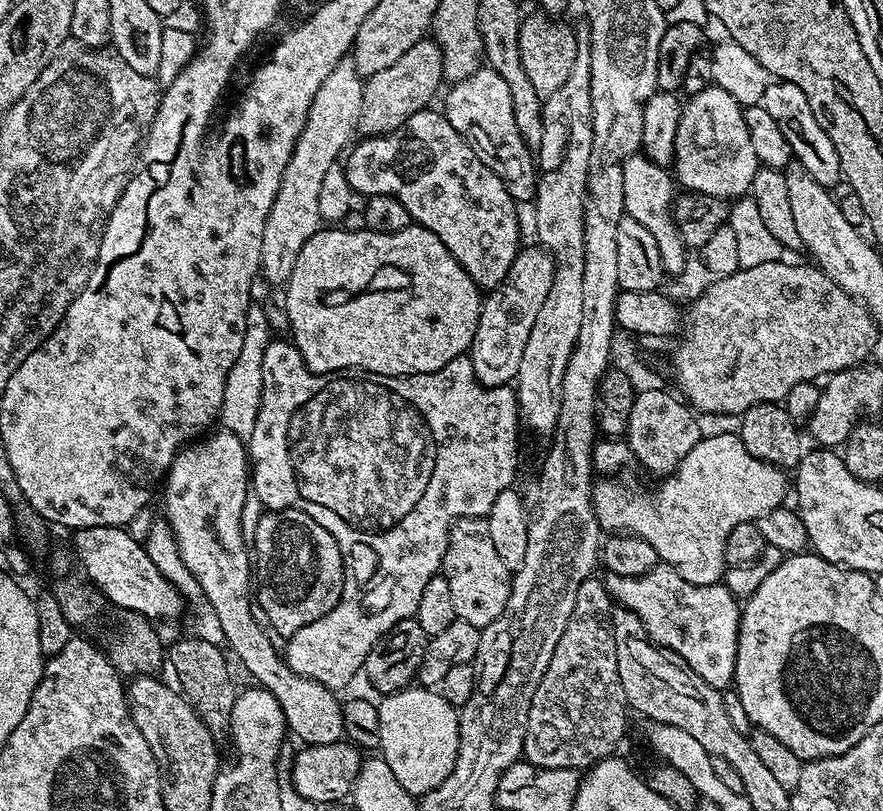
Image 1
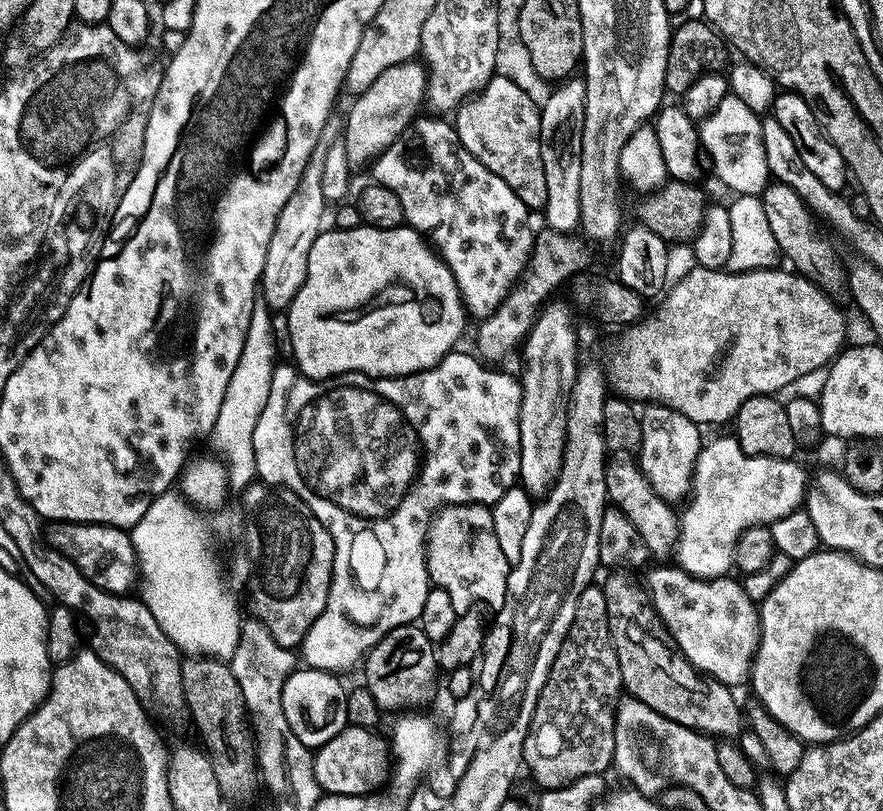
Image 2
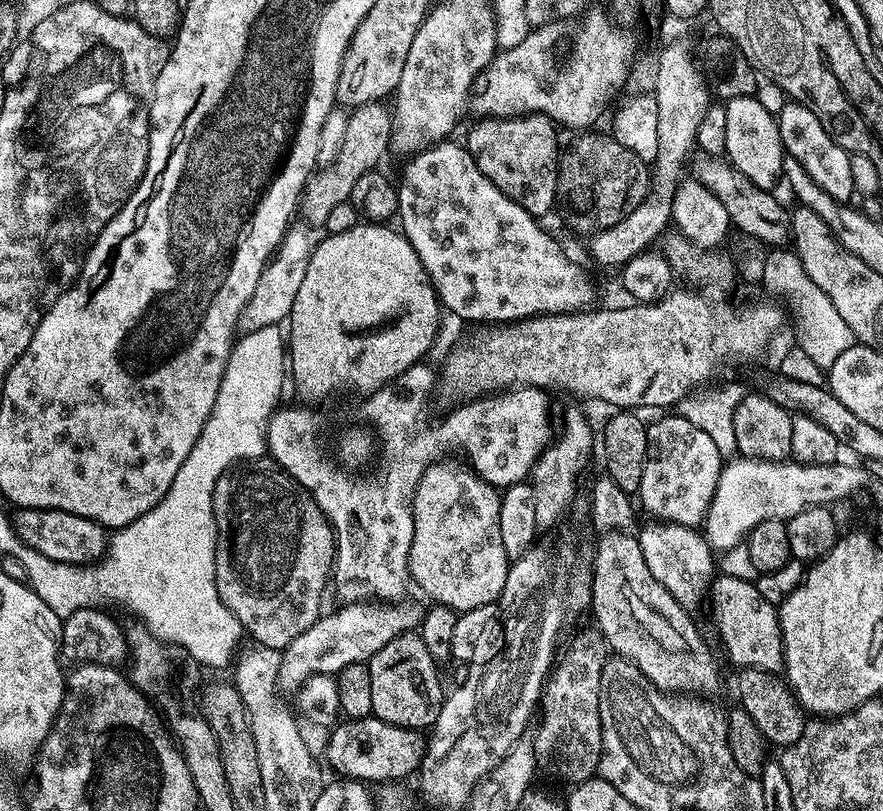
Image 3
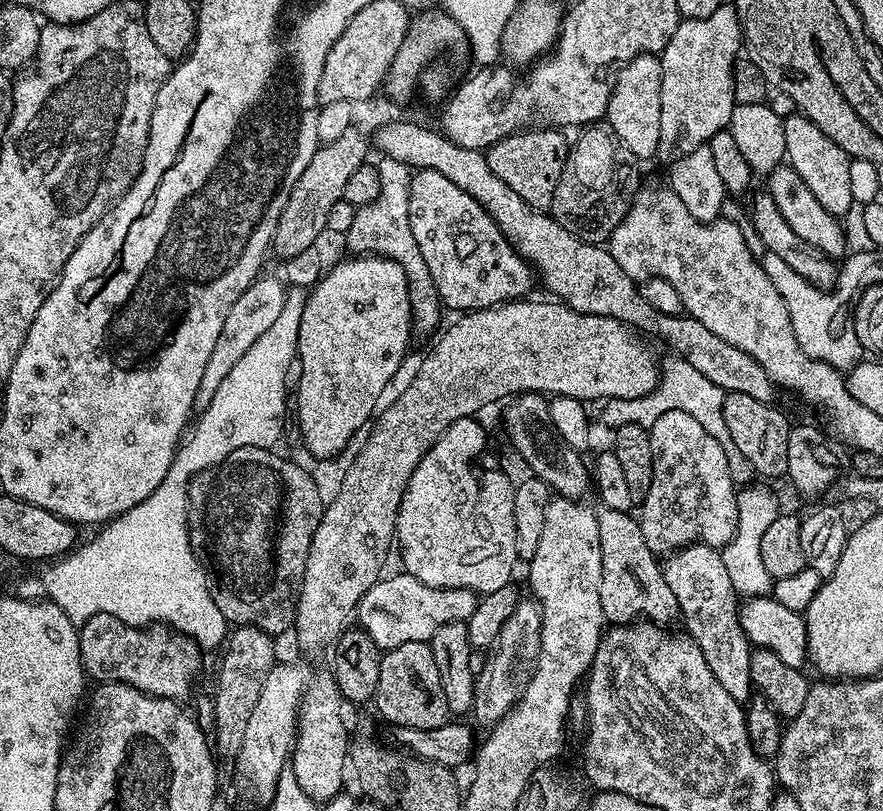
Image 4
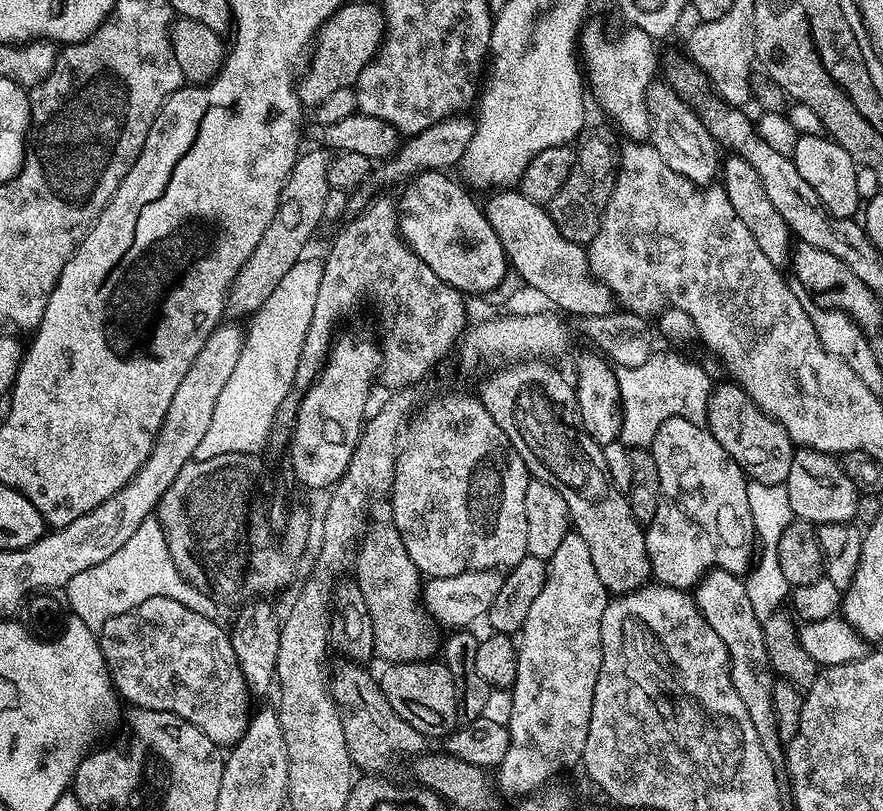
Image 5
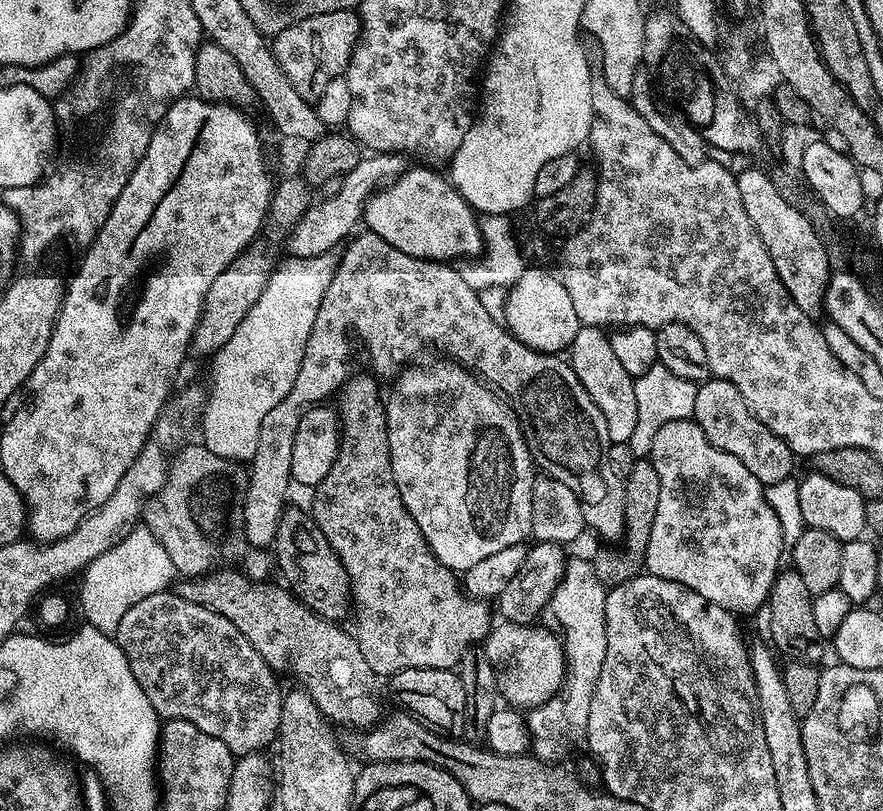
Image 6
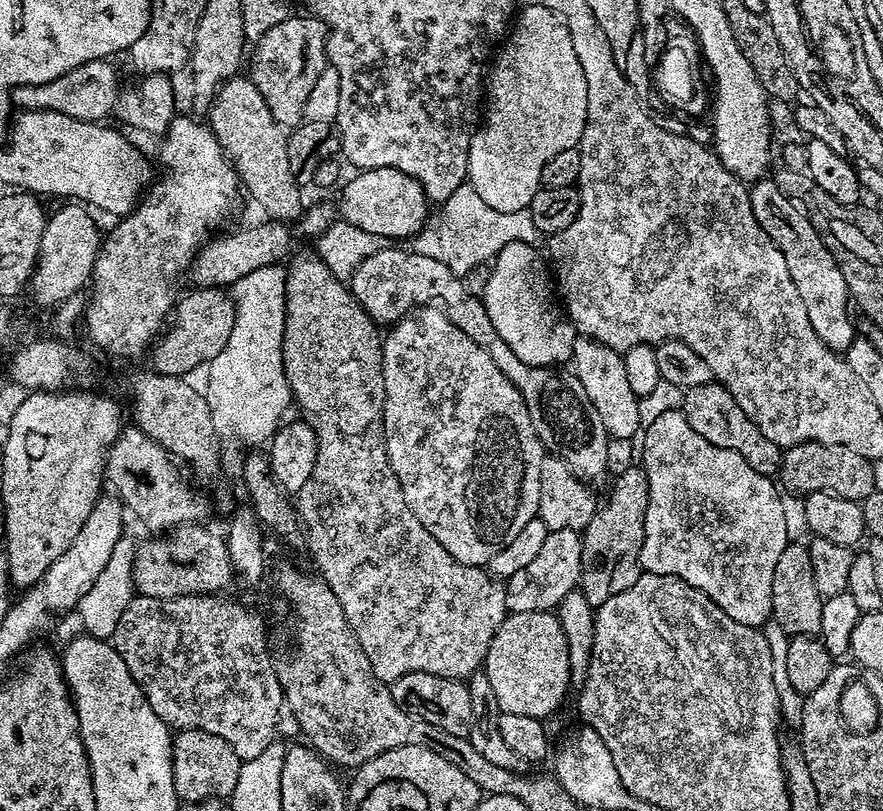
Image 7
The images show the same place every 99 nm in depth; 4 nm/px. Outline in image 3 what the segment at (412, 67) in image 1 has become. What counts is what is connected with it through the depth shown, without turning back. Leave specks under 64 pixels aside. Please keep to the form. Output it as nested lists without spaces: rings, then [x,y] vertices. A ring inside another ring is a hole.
[[[387,103],[363,104],[348,112],[346,122],[346,134],[342,137],[342,150],[338,150],[338,158],[333,164],[321,167],[308,179],[308,185],[300,196],[298,212],[309,225],[324,226],[327,215],[338,203],[346,203],[350,200],[354,190],[354,182],[362,178],[362,174],[373,171],[376,164],[390,152],[392,143],[393,113]]]

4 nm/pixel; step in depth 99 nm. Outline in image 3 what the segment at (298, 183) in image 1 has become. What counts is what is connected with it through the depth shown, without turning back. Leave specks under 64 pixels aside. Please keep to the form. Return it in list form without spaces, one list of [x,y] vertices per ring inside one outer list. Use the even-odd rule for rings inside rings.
[[[296,222],[284,233],[284,241],[268,261],[264,273],[258,278],[258,286],[254,286],[254,294],[250,294],[250,302],[246,302],[242,310],[239,327],[244,332],[280,326],[291,317],[294,298],[302,286],[302,278],[306,278],[306,266],[312,257],[314,239],[311,231],[313,229],[307,223]]]

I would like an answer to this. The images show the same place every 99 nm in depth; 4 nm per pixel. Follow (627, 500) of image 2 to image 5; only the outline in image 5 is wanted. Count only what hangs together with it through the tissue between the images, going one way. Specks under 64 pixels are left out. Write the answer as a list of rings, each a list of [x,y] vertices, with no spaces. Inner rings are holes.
[[[714,568],[700,577],[700,583],[694,589],[694,599],[702,618],[710,624],[710,629],[714,630],[725,643],[726,650],[729,652],[729,678],[734,684],[734,690],[745,703],[746,711],[750,714],[755,729],[758,730],[762,749],[766,750],[766,754],[774,762],[783,761],[786,748],[778,734],[772,701],[774,673],[768,667],[764,626],[754,616],[745,581],[735,572]]]

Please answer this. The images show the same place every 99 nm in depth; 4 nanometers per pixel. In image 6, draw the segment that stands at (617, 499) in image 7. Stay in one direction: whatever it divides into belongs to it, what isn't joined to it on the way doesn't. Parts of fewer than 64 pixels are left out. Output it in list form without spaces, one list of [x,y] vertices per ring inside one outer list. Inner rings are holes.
[[[640,458],[633,463],[630,474],[624,481],[624,534],[617,552],[604,552],[595,557],[596,577],[605,586],[615,586],[640,575],[644,568],[646,546],[650,542],[650,530],[654,526],[654,514],[658,514],[658,498],[662,491],[662,482],[658,479],[658,470],[654,470],[651,459]]]

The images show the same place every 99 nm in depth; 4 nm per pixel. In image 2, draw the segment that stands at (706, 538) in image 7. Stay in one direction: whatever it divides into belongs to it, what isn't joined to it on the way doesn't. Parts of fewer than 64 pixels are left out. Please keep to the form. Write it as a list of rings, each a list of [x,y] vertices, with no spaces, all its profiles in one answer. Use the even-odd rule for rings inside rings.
[[[648,406],[645,409],[640,416],[642,442],[638,453],[638,467],[663,500],[683,501],[692,491],[692,476],[696,473],[696,463],[702,447],[701,425],[672,408]]]

